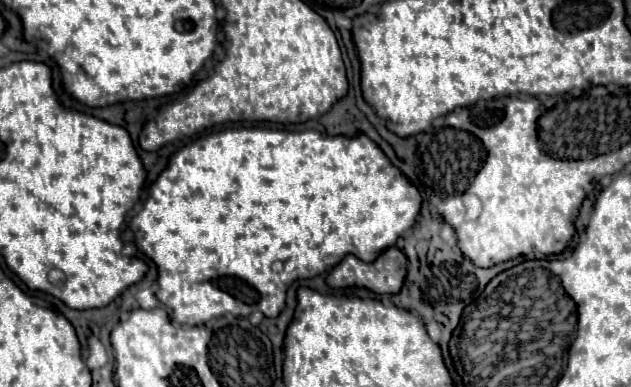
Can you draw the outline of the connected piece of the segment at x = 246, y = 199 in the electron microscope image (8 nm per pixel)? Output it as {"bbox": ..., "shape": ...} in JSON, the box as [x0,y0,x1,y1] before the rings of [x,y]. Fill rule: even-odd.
{"bbox":[130,127,422,325],"shape":[[[248,127],[248,129],[226,129],[204,135],[176,153],[168,169],[160,173],[156,183],[150,189],[150,197],[144,203],[144,209],[130,221],[130,229],[134,231],[136,245],[144,255],[148,255],[158,267],[158,293],[162,305],[172,309],[172,317],[182,325],[202,325],[212,317],[220,317],[226,313],[248,317],[254,311],[262,311],[266,317],[278,317],[280,309],[286,305],[286,289],[296,279],[310,279],[334,265],[338,265],[348,253],[356,255],[362,261],[374,261],[384,249],[396,245],[398,237],[404,235],[410,227],[416,225],[416,217],[420,213],[422,197],[416,185],[412,185],[406,175],[396,169],[384,151],[364,133],[356,137],[346,135],[320,135],[318,131],[284,131],[284,129],[266,129],[266,127]],[[280,259],[284,261],[284,271],[280,275],[272,273],[272,263]]]}

